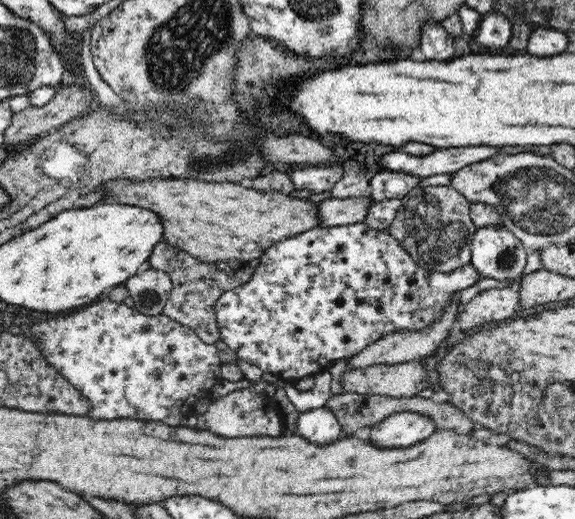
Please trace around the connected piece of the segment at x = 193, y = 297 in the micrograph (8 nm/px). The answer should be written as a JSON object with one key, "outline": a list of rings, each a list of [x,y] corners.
{"outline":[[[163,240],[153,247],[144,268],[164,271],[171,278],[172,290],[162,313],[173,321],[190,327],[205,343],[209,344],[215,343],[220,337],[214,308],[217,300],[222,293],[247,283],[253,275],[253,268],[249,268],[246,262],[241,260],[205,263],[194,259],[185,251],[169,246]]]}

